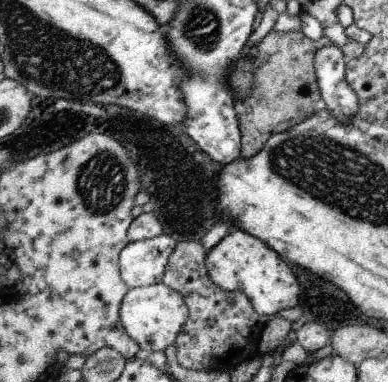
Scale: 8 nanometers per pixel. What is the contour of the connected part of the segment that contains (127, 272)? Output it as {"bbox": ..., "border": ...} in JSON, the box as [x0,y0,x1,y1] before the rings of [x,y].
{"bbox":[119,233,177,287],"border":[[[162,233],[151,239],[128,243],[119,254],[119,271],[129,286],[145,287],[160,283],[177,240]]]}

